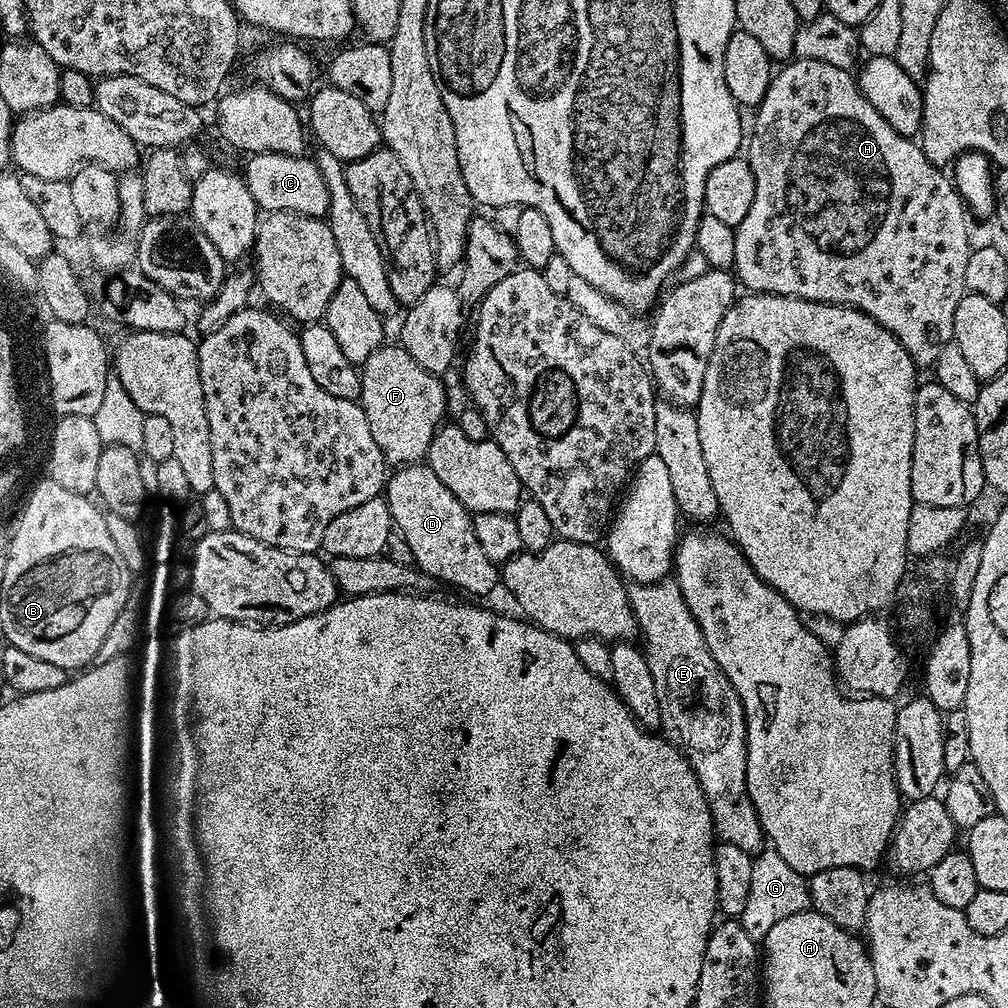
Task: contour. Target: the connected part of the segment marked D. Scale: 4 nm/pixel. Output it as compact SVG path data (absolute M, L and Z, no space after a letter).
M417 462L415 464L405 464L397 467L396 472L387 477L386 480L386 499L392 523L397 533L404 535L404 544L408 547L410 555L416 559L416 564L428 576L433 576L436 580L441 580L444 584L453 584L456 588L461 588L464 592L469 592L469 597L480 598L476 596L488 596L495 590L496 584L501 583L501 569L482 550L482 545L478 543L478 537L474 535L474 526L472 525L473 513L446 490L446 486L438 479L438 474L429 468L427 463Z

